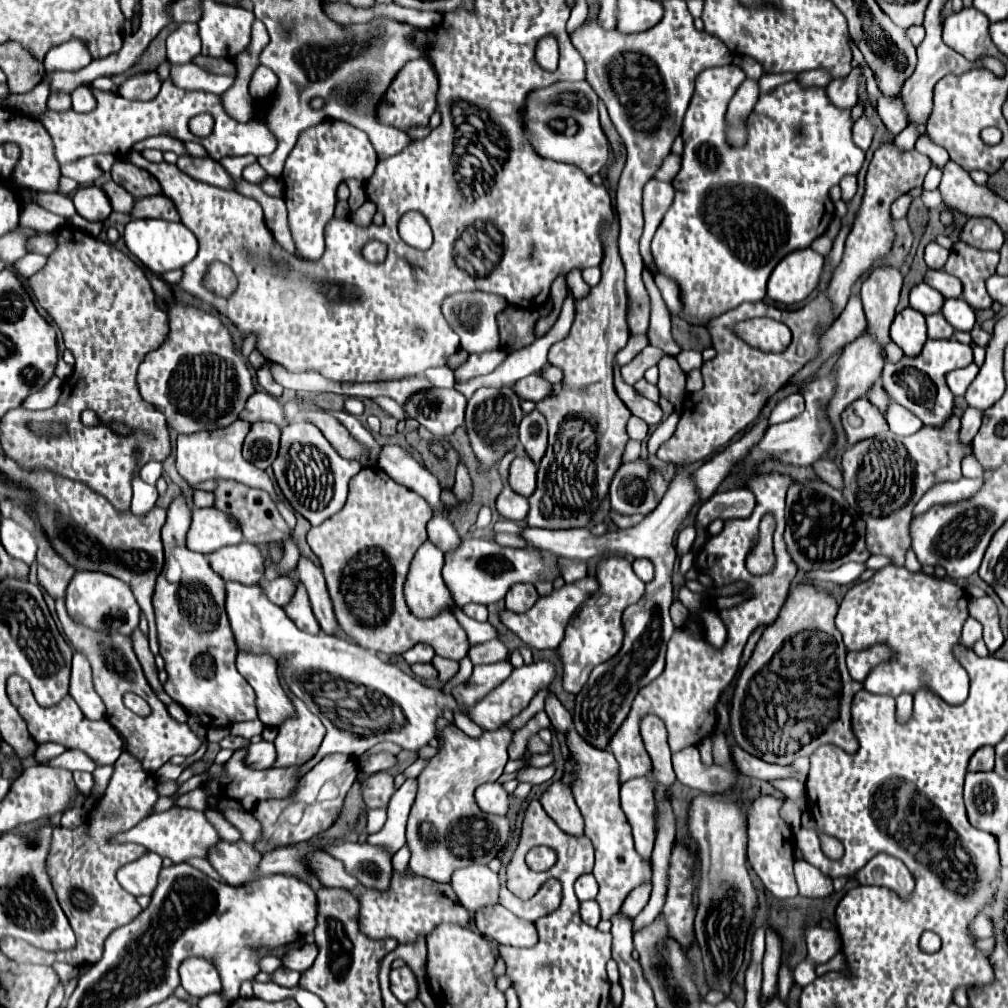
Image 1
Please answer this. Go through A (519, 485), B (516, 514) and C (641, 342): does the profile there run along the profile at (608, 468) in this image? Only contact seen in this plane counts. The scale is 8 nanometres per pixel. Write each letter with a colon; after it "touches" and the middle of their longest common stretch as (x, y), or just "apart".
A: touches (535, 480)
B: touches (527, 510)
C: touches (622, 347)

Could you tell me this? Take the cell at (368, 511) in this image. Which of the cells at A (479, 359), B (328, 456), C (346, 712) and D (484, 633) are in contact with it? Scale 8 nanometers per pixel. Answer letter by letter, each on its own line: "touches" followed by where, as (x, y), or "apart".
A: apart
B: touches (345, 500)
C: touches (357, 642)
D: touches (462, 627)

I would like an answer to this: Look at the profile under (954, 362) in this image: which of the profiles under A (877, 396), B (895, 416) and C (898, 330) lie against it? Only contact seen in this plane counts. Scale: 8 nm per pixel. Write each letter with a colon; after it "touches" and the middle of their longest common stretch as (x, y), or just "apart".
A: touches (885, 389)
B: touches (909, 410)
C: touches (919, 352)

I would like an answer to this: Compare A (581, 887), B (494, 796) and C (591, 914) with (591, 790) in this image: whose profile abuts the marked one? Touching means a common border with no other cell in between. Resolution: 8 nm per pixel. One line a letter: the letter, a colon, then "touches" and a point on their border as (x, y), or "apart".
A: touches (597, 884)
B: apart
C: touches (599, 907)

